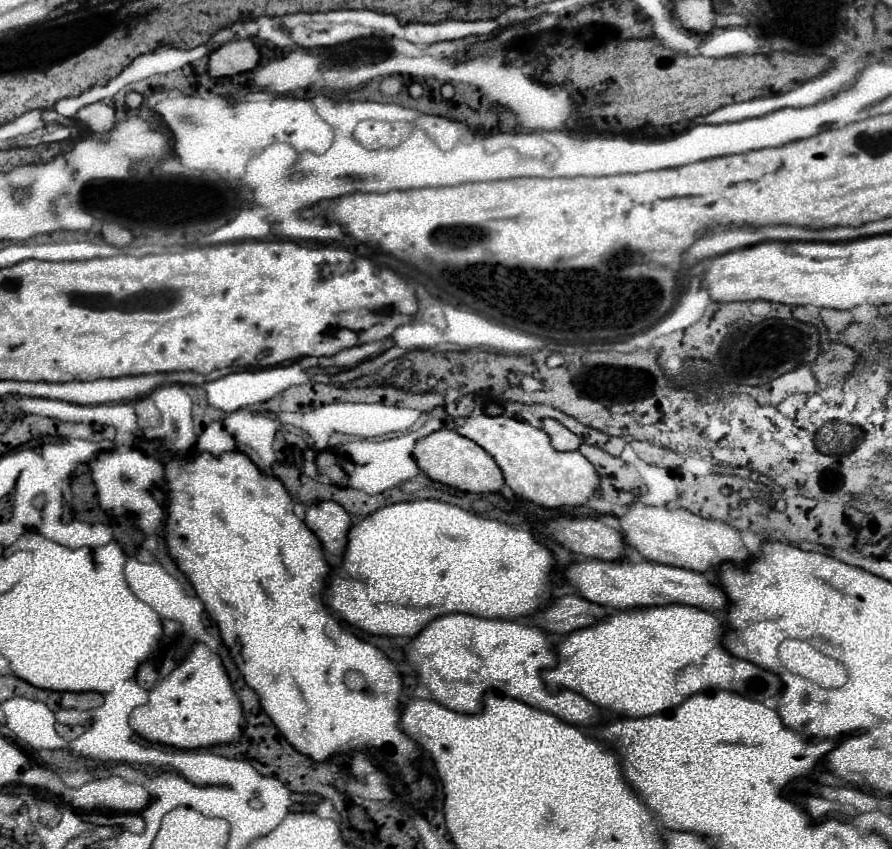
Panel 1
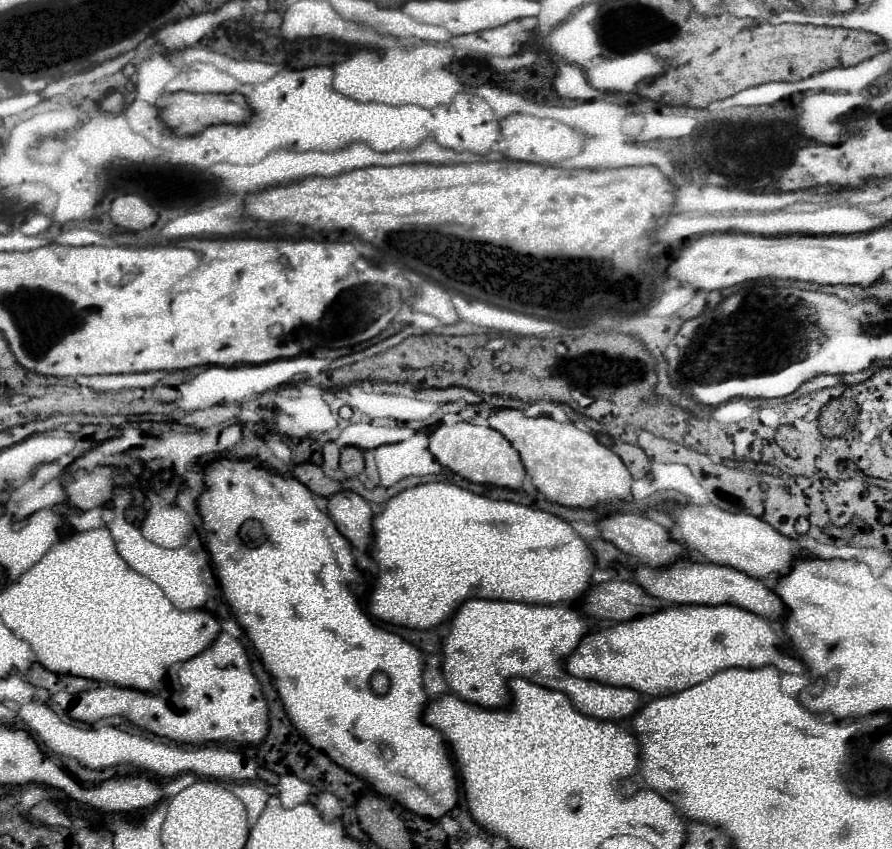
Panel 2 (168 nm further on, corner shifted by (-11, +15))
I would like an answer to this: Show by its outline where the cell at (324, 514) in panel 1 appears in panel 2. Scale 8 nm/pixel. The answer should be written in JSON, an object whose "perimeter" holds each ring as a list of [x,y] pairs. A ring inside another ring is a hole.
{"perimeter":[[[341,491],[329,497],[329,515],[355,549],[369,553],[373,543],[373,511],[361,495]]]}

